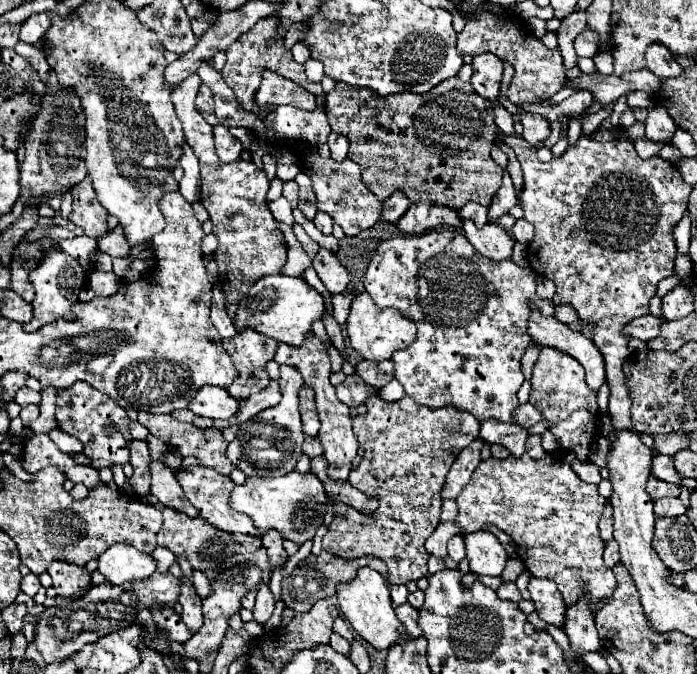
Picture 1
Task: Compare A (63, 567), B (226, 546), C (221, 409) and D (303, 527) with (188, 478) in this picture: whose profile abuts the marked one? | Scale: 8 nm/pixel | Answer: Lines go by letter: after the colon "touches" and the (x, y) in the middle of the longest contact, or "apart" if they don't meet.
A: apart
B: touches (214, 525)
C: apart
D: touches (241, 512)

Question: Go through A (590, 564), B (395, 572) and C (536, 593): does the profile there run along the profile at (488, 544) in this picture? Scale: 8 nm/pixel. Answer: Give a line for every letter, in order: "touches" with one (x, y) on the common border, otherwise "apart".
A: touches (474, 531)
B: apart
C: apart

